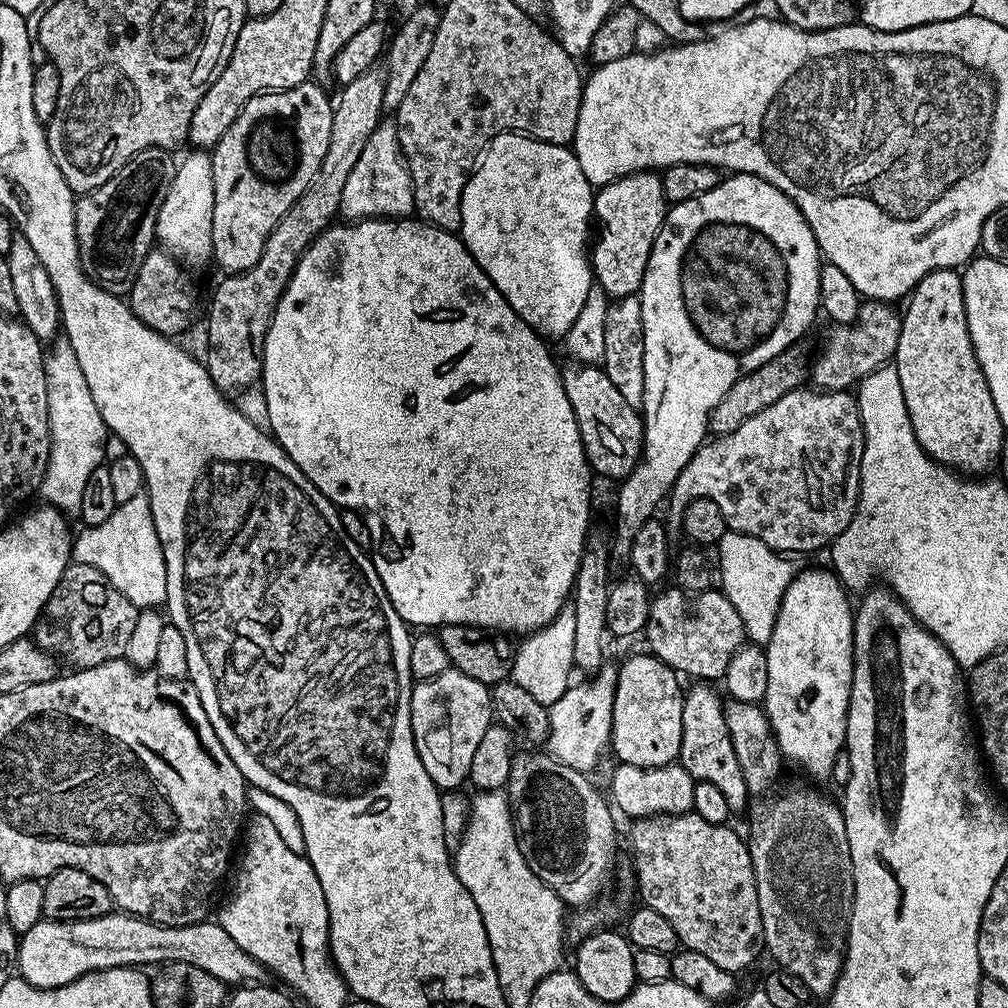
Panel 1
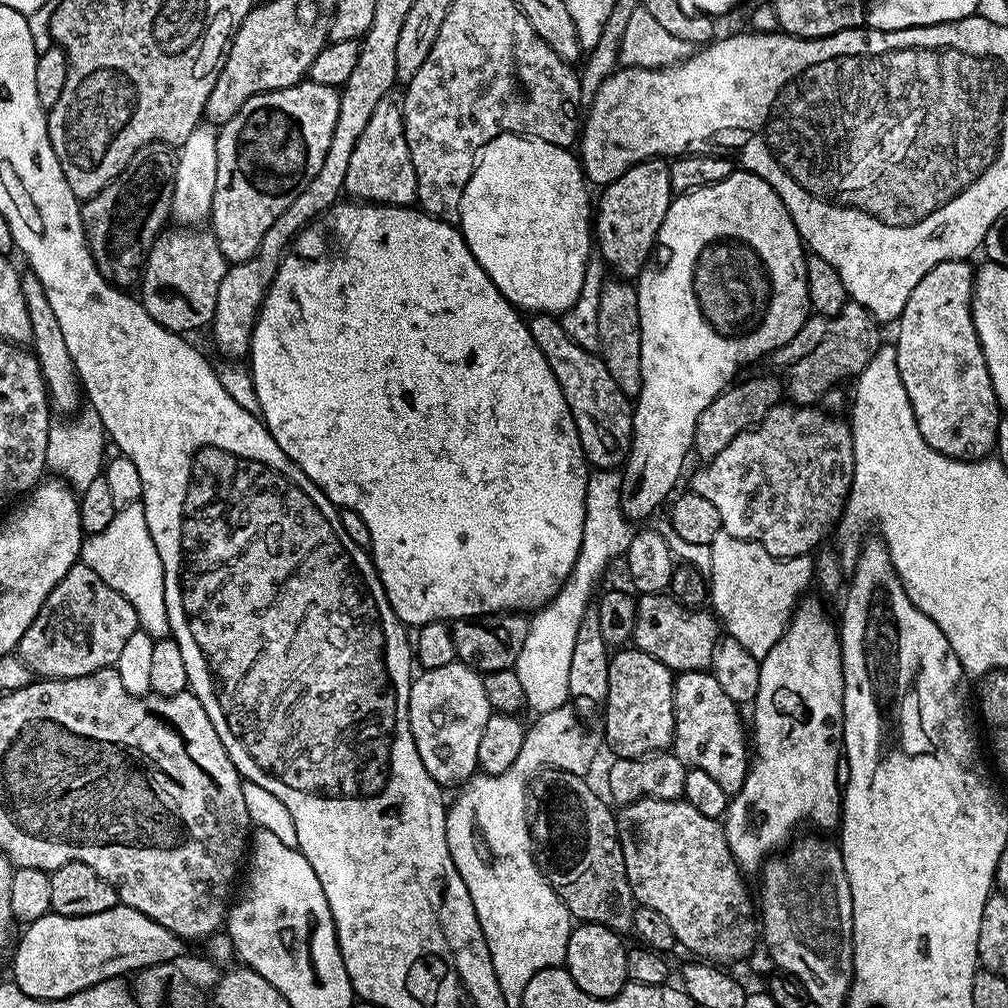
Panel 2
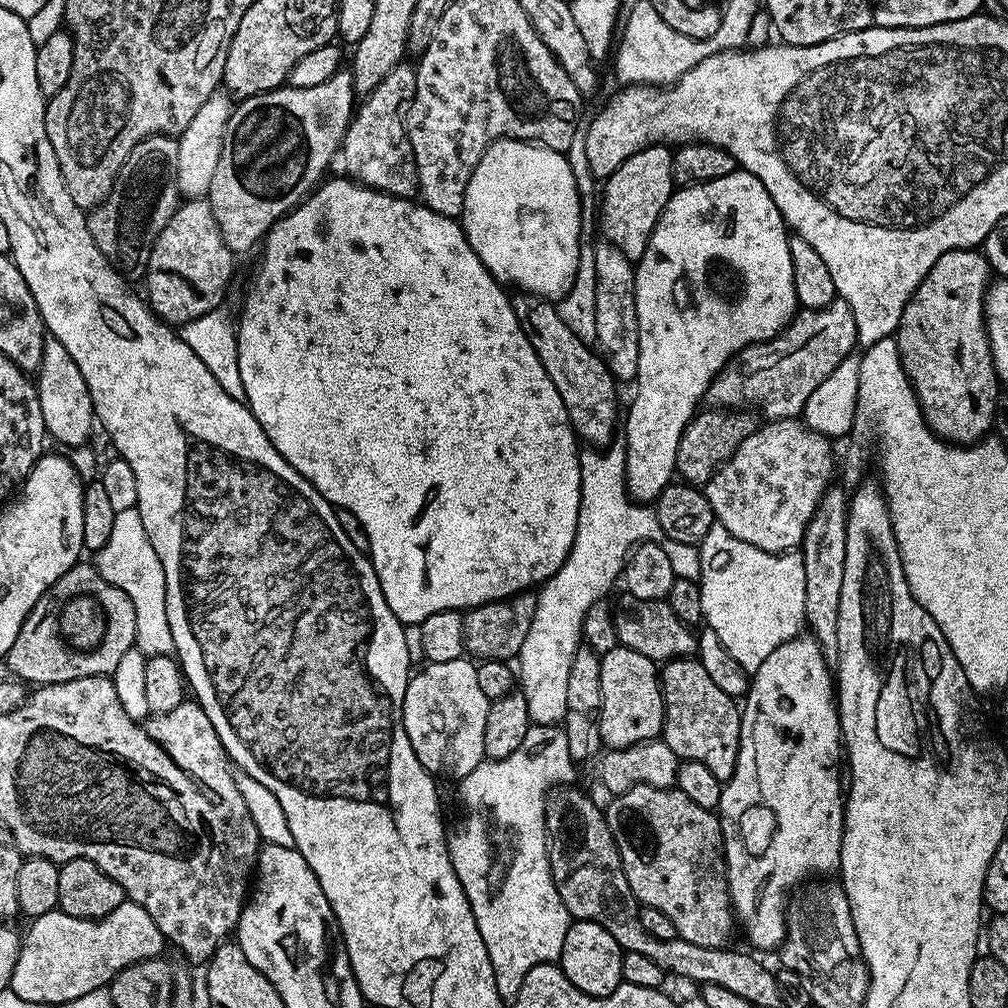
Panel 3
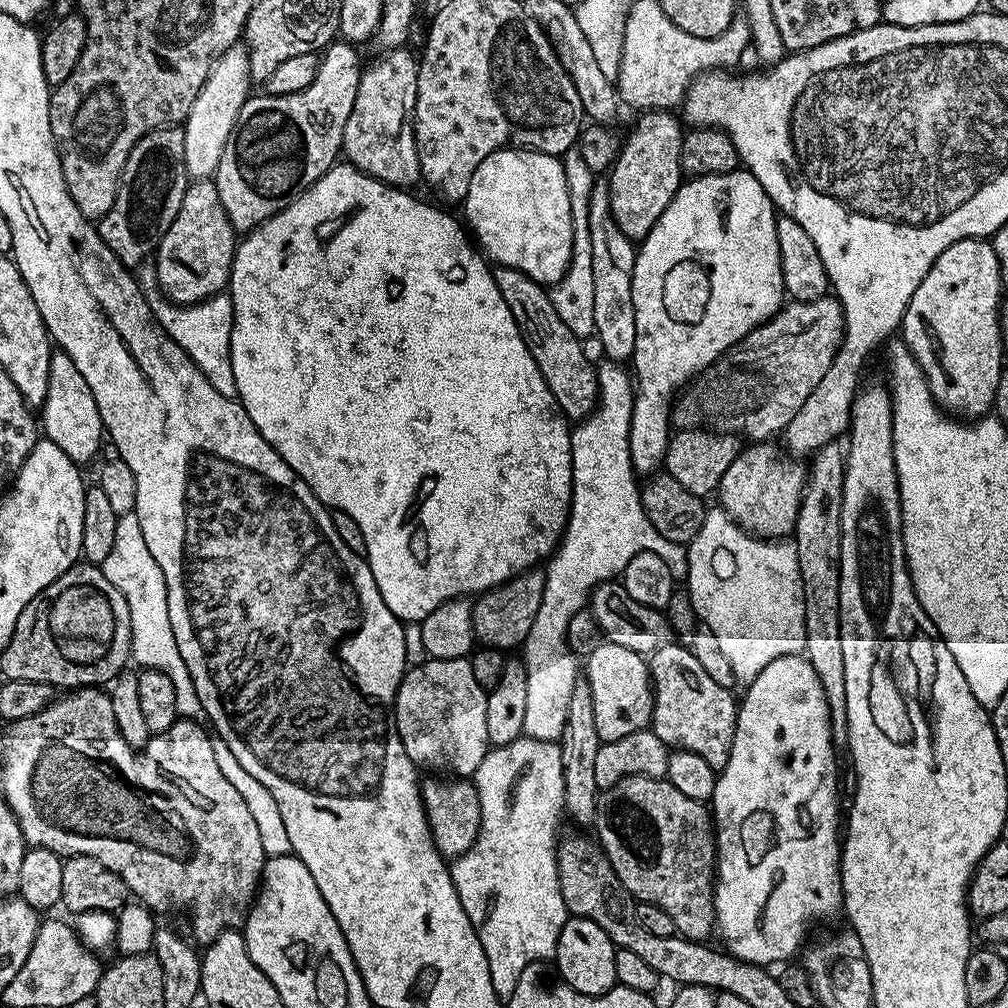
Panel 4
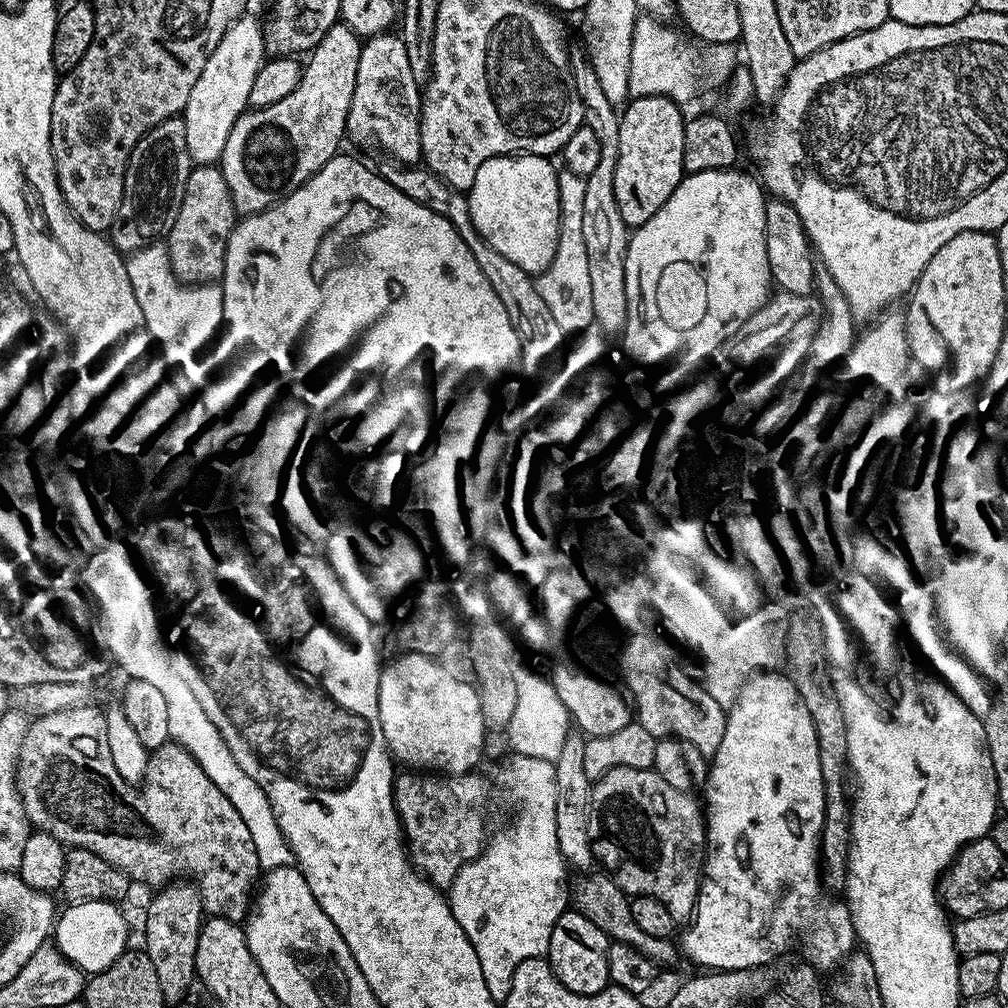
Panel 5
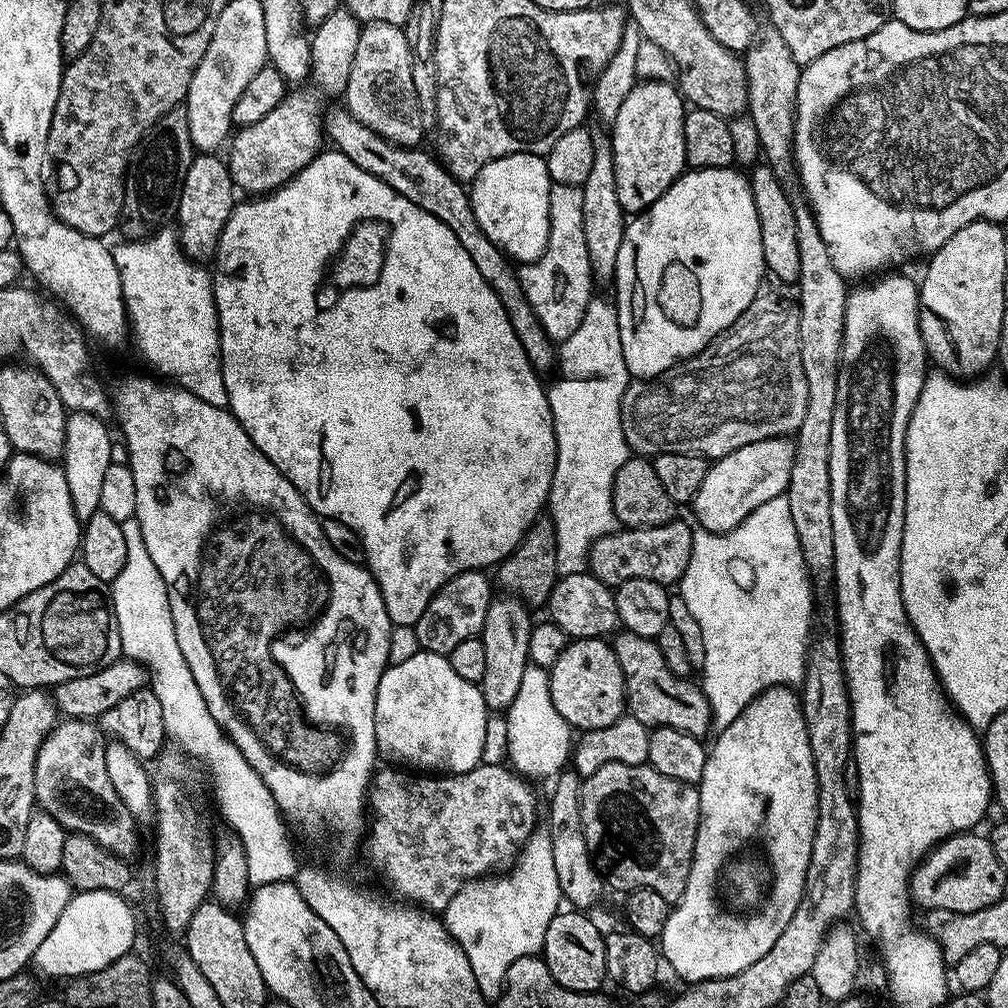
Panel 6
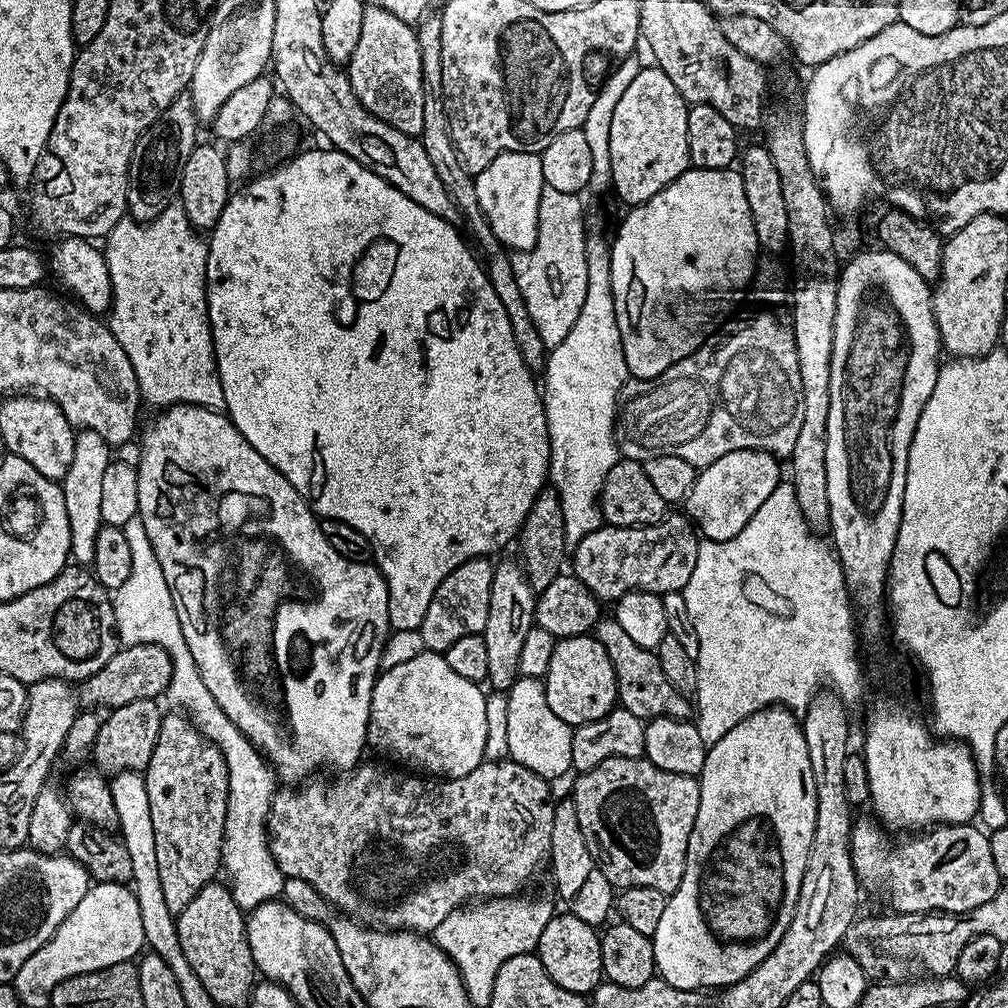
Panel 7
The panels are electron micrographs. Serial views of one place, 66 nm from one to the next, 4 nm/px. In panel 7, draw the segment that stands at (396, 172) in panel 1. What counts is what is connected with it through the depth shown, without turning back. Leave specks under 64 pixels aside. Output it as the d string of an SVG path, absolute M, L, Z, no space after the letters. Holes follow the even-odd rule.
M365 7L364 17L362 18L362 34L358 34L358 46L354 46L354 54L348 59L346 71L350 78L350 86L354 86L354 94L358 96L358 102L362 102L362 106L366 106L366 110L370 114L374 114L382 122L394 126L394 130L402 130L402 134L419 137L422 130L422 98L424 97L424 91L422 90L422 54L418 54L418 38L413 25L402 22L402 18L394 18L394 14L390 14L381 8Z

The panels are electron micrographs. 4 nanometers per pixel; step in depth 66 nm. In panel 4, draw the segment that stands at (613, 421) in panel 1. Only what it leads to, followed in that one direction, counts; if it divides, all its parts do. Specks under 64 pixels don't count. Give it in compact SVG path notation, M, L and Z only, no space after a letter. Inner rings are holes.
M493 267L492 277L498 290L502 290L502 298L506 298L506 306L510 306L510 314L514 314L514 322L565 417L572 422L588 419L598 407L600 376L592 369L580 345L583 344L581 337L575 336L570 326L558 318L558 310L554 310L549 289L522 274L522 270L513 268Z

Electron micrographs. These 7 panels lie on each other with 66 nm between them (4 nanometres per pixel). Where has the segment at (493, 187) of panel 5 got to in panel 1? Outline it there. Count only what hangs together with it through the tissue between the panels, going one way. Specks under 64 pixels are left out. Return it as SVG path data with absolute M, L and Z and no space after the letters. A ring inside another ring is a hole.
M500 132L490 141L487 148L482 153L482 159L477 163L474 171L469 175L462 202L462 222L458 233L464 245L470 250L470 254L482 266L482 270L494 282L494 286L511 306L532 327L539 332L541 337L556 336L563 338L566 330L570 330L570 325L574 323L574 318L578 318L582 306L586 302L586 294L594 287L594 273L590 263L590 252L584 243L588 240L588 223L594 220L594 185L588 181L586 174L582 174L582 166L578 166L578 158L571 147L562 144L551 144L549 140L537 140L535 136L514 132Z

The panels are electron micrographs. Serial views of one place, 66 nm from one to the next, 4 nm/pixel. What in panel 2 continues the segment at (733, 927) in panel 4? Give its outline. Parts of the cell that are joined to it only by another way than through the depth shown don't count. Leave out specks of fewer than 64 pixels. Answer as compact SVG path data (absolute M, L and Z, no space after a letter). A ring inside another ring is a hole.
M801 599L796 605L788 629L760 660L757 694L750 704L750 728L756 731L754 755L742 786L729 799L728 811L722 817L726 842L734 854L736 865L744 874L759 873L764 861L779 853L793 839L792 831L799 824L809 820L820 827L817 829L828 830L824 828L835 829L840 823L842 787L835 780L844 742L844 675L840 633L834 620L828 617L827 610L818 601L808 599Z

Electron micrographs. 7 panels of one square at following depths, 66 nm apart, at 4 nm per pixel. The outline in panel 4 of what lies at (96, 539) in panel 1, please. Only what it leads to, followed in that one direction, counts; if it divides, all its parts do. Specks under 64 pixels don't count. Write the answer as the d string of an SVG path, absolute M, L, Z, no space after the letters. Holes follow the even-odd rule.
M135 511L120 516L118 531L114 534L114 547L110 554L106 554L102 567L104 577L123 594L126 606L130 606L131 659L137 660L141 669L166 674L166 678L170 678L174 686L177 713L184 718L195 717L195 712L201 711L200 699L194 690L190 670L186 670L186 662L182 662L182 654L178 650L174 630L170 626L166 578L158 562L154 562L154 554L150 554L146 538L142 538L142 526L138 526Z

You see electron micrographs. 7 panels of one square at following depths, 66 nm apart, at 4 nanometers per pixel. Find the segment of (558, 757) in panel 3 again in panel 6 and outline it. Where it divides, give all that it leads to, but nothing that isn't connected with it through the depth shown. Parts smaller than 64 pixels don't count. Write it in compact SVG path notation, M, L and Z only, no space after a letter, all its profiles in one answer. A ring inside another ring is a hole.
M537 830L521 848L515 864L503 874L489 874L478 880L467 880L462 890L458 890L454 898L450 898L442 913L442 919L449 936L466 954L470 970L474 970L478 990L484 995L485 1000L495 1002L504 992L504 979L510 966L514 966L518 958L540 956L543 953L546 930L561 908L562 897L558 886L558 873L554 870L552 836L547 830Z

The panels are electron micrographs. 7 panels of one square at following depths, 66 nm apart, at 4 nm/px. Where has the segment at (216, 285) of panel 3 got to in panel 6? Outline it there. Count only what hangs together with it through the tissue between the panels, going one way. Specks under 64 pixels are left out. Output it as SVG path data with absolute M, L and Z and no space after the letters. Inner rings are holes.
M216 154L193 155L186 170L186 182L180 188L180 204L174 217L175 223L180 223L178 235L182 250L197 262L208 262L215 257L222 230L238 200L228 165L218 157Z

